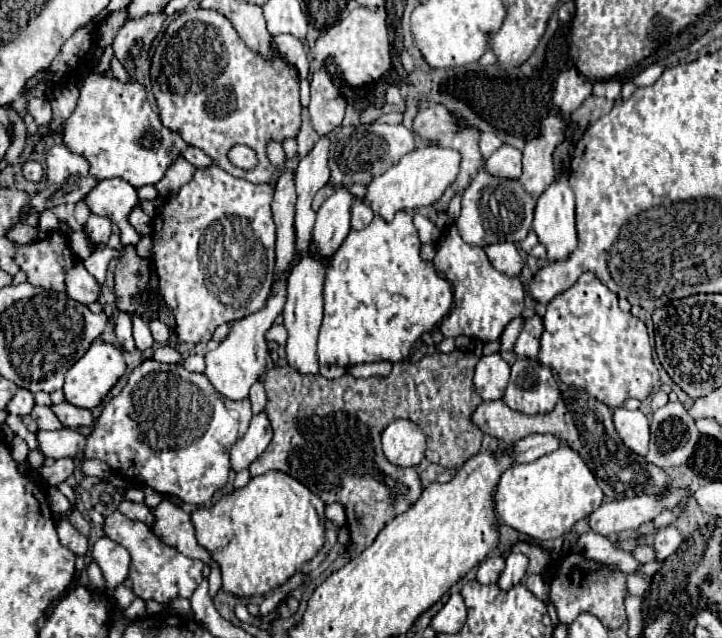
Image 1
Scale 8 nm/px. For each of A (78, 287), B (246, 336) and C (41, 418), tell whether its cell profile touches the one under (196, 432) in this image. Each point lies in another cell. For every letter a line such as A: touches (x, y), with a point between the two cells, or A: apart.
A: apart
B: touches (221, 392)
C: touches (50, 430)

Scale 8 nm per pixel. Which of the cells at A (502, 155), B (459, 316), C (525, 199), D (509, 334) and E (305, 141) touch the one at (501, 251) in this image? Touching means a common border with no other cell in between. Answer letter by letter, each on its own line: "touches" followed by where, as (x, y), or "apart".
A: apart
B: touches (496, 268)
C: touches (502, 242)
D: apart
E: apart

